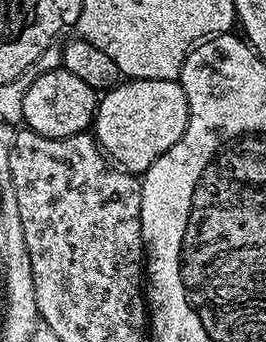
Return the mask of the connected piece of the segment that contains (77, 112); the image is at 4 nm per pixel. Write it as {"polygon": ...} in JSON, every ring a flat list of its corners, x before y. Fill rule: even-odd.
{"polygon":[[59,67,42,73,40,79,36,79,32,87,28,87,28,95,24,95,22,121,25,128,45,137,71,137,85,133,93,126,99,100,99,94,88,87,84,79,76,79,72,71]]}

